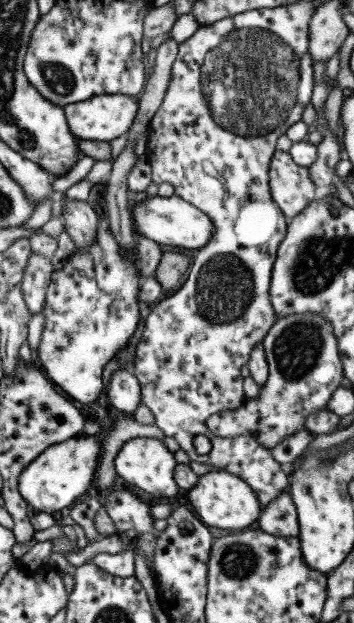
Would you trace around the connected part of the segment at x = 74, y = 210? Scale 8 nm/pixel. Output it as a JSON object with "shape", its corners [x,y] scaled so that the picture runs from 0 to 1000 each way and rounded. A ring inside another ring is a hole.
{"shape":[[[195,323],[175,327],[181,366],[220,401],[240,403],[268,388],[277,345],[240,323]]]}

